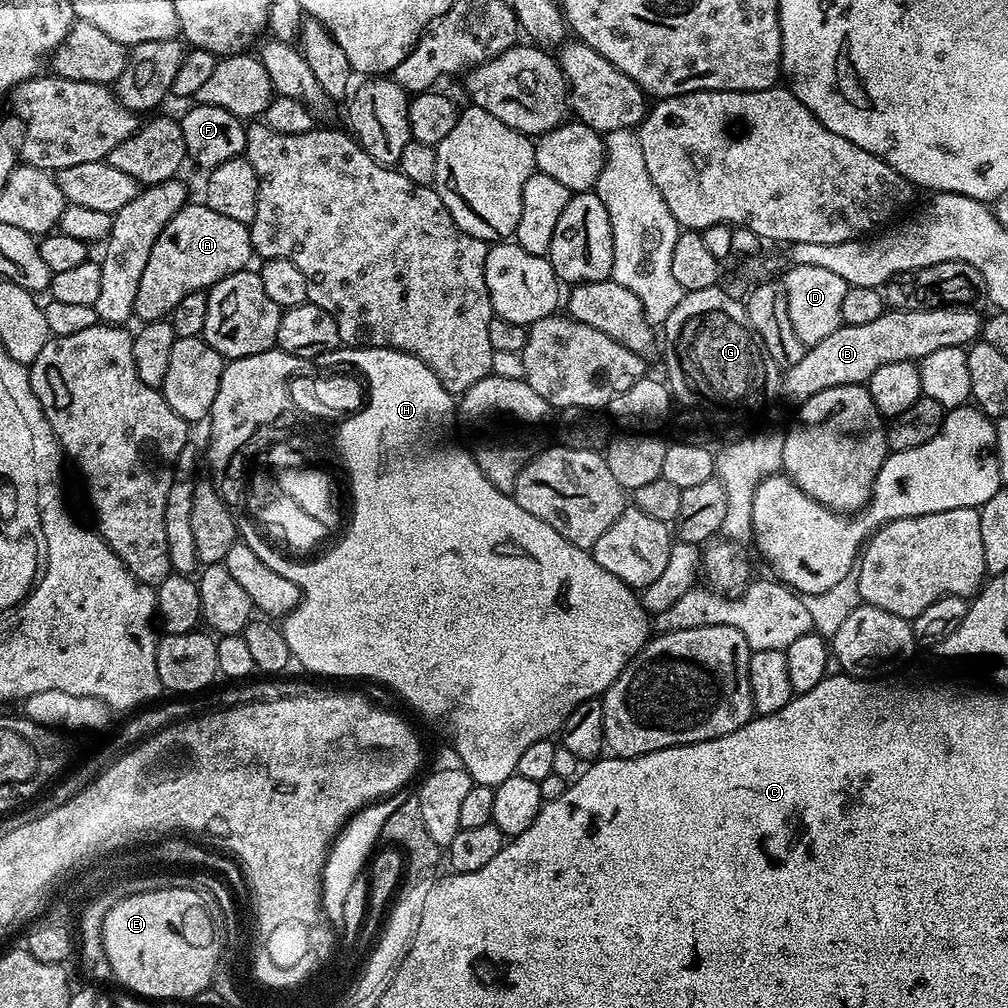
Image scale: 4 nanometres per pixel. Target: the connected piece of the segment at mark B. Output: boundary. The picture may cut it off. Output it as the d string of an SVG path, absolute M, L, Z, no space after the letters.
M975 307L931 308L930 310L886 310L874 322L862 326L844 324L830 338L811 345L805 351L802 362L790 366L782 376L782 392L795 402L809 400L822 390L847 384L864 384L874 370L888 362L918 362L934 350L946 350L946 346L964 348L981 335L982 316Z

